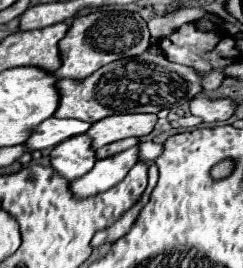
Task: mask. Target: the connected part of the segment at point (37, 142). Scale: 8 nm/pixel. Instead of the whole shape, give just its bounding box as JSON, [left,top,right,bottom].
[24,117,90,151]

